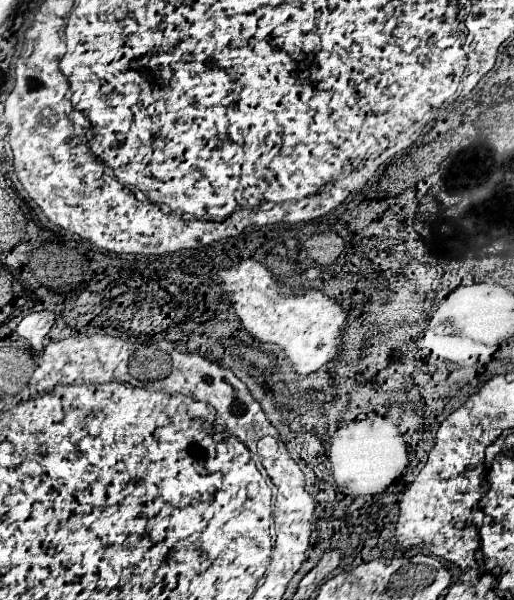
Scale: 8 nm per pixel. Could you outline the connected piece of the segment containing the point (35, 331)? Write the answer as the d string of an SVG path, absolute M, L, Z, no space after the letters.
M50 311L30 313L30 315L26 315L26 317L18 323L16 333L18 333L20 337L24 337L24 339L32 345L34 351L40 351L40 349L44 347L42 341L44 341L44 337L46 337L46 333L50 331L52 323L54 323L54 313L50 313Z

